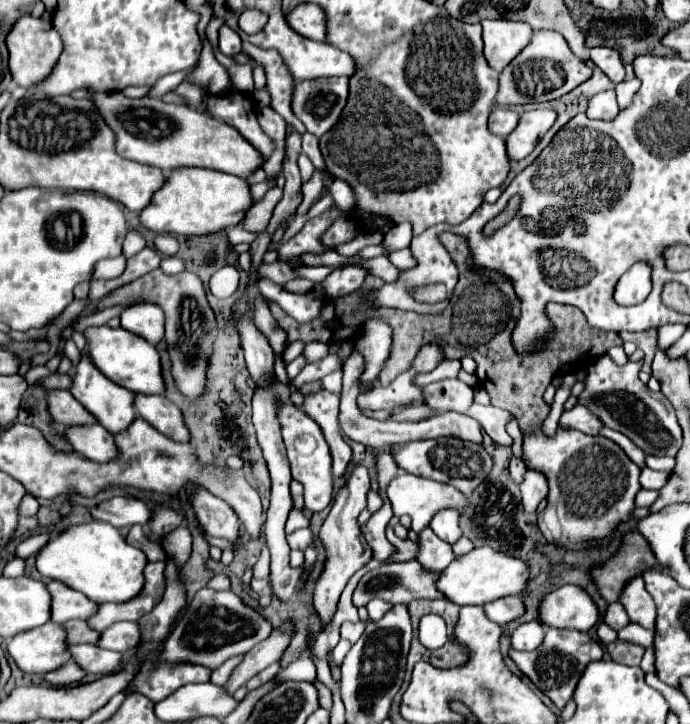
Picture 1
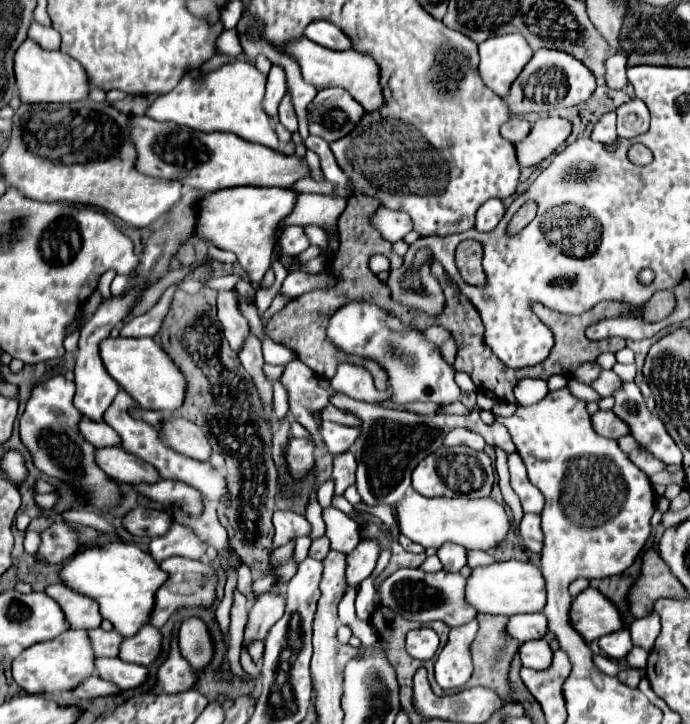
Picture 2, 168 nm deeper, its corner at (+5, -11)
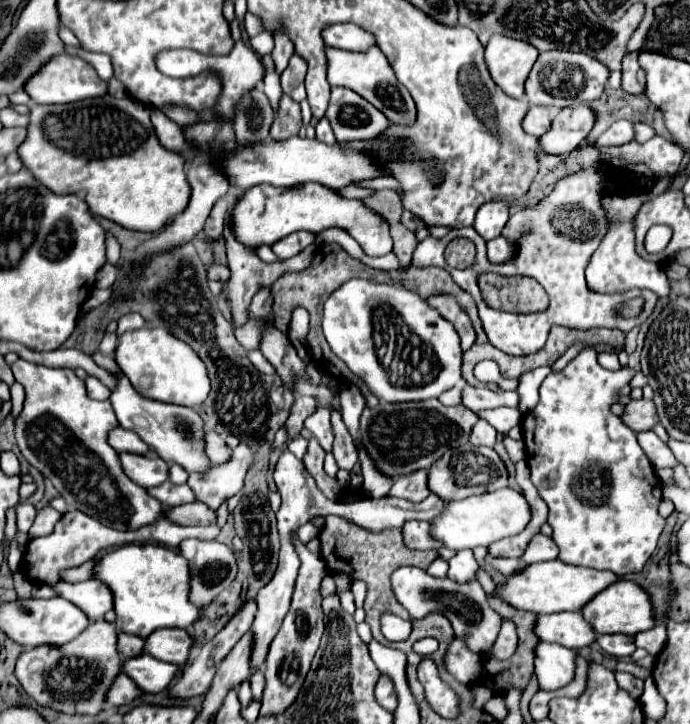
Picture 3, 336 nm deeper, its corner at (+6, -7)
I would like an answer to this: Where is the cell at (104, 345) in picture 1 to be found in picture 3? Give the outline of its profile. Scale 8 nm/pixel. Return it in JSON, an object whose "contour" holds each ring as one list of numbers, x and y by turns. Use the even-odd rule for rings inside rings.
{"contour":[[141,328,119,338,115,360,139,394,153,400,199,406,211,392,211,380,201,356,165,328]]}

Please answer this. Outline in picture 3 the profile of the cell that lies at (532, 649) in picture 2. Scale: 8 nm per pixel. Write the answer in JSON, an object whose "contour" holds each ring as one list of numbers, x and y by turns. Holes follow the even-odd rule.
{"contour":[[541,642,535,656,535,676,541,690,559,690,567,686,575,676,575,658,577,654,559,644]]}

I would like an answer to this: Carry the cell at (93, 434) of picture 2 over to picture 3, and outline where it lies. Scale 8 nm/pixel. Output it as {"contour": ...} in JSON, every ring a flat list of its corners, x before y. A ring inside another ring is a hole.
{"contour":[[121,426,109,434,109,444,117,452,131,452,131,454,143,454,143,456,151,452,151,448,135,432,125,432]]}

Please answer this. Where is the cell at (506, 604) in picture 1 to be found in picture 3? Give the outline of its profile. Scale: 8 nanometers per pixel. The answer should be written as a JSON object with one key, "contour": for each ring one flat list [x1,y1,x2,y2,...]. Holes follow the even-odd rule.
{"contour":[[581,612,541,614,535,632,539,640,555,642,565,648,585,648,597,640,595,630,585,622]]}

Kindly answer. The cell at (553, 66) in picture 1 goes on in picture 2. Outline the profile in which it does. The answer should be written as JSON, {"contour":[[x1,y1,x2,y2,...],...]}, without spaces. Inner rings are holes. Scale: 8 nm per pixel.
{"contour":[[540,48,524,66,520,76,512,82,510,92,504,100,510,108,510,114,520,116,526,112,550,112,556,108,568,108,568,106,580,104,588,100,594,88,596,88,596,78,580,60,560,50]]}

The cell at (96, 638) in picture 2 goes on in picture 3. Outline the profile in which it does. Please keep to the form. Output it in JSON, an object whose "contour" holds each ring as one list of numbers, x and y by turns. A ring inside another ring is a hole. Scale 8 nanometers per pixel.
{"contour":[[119,634,119,648,121,648,121,654,125,658,141,656,143,654,143,646,145,646,145,638,133,636,133,634]]}

